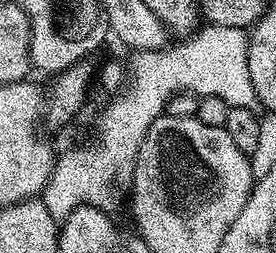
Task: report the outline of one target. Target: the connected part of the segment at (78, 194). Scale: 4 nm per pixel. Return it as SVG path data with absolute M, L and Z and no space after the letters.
M203 25L198 28L190 37L184 38L174 47L174 45L164 48L162 51L141 51L134 56L131 67L129 63L129 78L126 80L125 86L118 93L112 94L111 100L107 103L107 108L99 115L99 120L95 123L95 140L92 141L91 147L75 147L72 151L67 151L58 156L55 160L55 168L51 171L51 176L47 182L47 188L44 189L41 196L43 204L49 209L49 217L53 217L55 222L62 225L65 217L69 217L69 213L73 213L73 209L78 207L96 207L108 213L115 213L119 206L124 206L125 192L130 188L131 179L135 176L135 162L137 161L137 153L141 149L141 141L145 141L145 133L149 133L149 129L153 125L153 121L159 118L168 110L167 102L174 95L179 95L182 91L192 91L195 95L216 95L219 99L224 99L227 107L244 107L250 111L255 111L260 106L257 93L253 89L253 80L249 77L249 53L247 52L248 32L241 27L230 27L229 25Z

